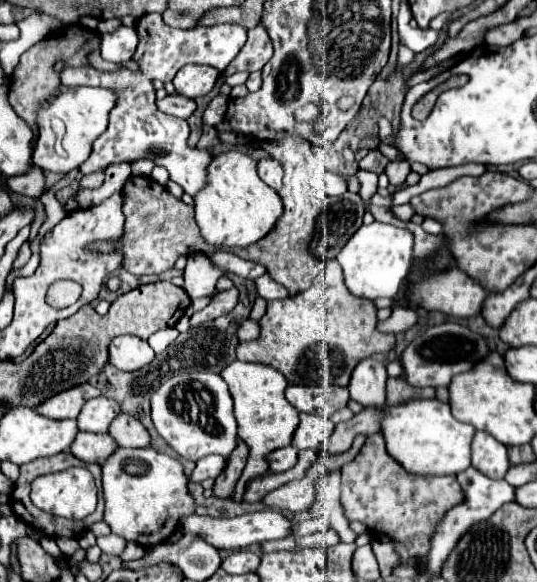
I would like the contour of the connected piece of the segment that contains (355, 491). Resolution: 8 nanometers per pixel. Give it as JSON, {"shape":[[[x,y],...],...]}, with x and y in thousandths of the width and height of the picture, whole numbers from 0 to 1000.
{"shape":[[[698,744],[683,751],[680,765],[672,768],[665,789],[646,796],[639,802],[639,823],[635,823],[635,864],[642,871],[642,885],[650,895],[672,895],[683,902],[698,923],[713,923],[732,933],[736,947],[747,954],[747,964],[758,967],[765,957],[788,957],[795,954],[795,940],[803,940],[803,919],[810,916],[810,905],[818,902],[818,892],[825,885],[862,864],[862,844],[851,830],[847,816],[832,820],[784,820],[784,816],[765,816],[758,813],[717,771],[713,747]]]}

